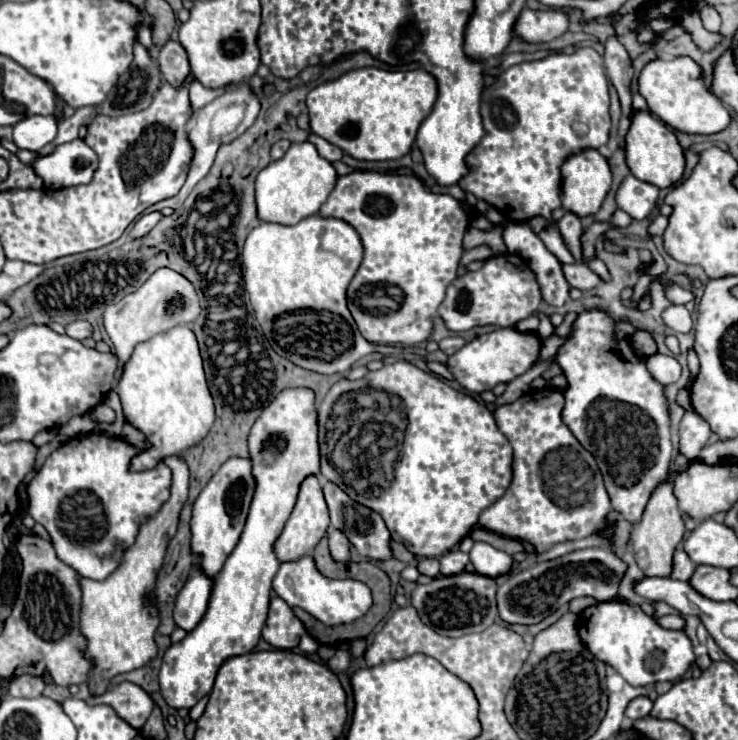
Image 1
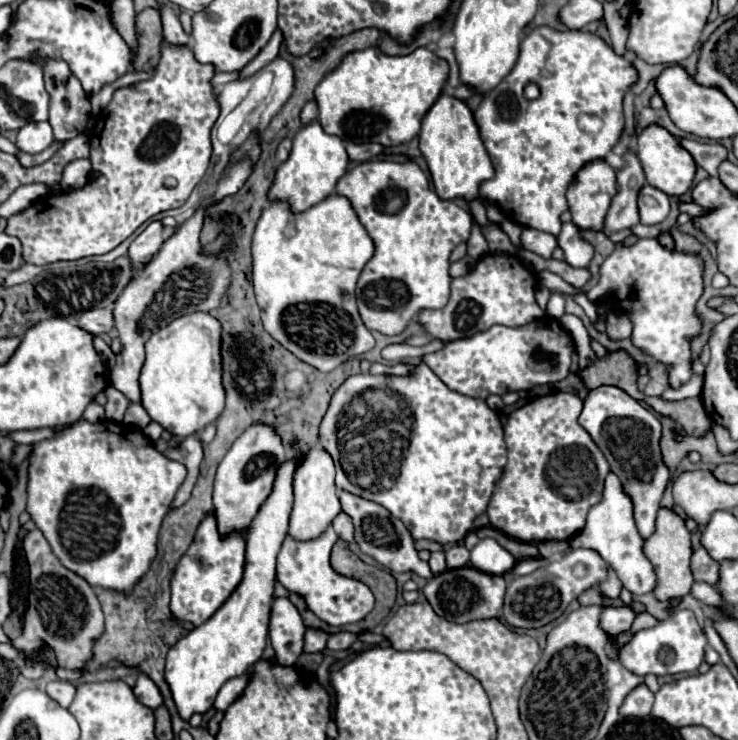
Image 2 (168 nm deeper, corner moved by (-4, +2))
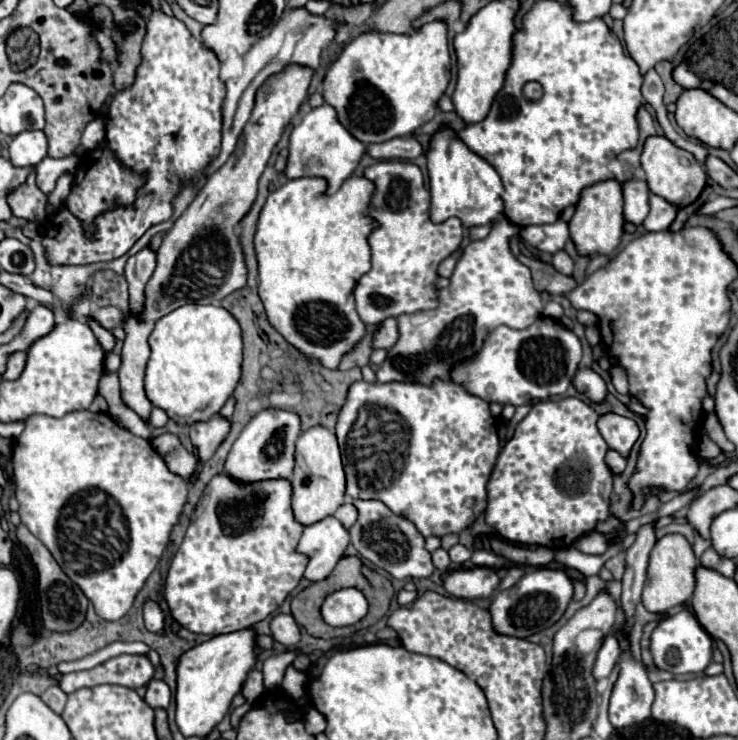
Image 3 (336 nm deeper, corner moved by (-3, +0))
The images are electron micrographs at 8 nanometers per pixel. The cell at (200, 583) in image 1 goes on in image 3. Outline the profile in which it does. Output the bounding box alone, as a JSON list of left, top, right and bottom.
[165,474,309,634]

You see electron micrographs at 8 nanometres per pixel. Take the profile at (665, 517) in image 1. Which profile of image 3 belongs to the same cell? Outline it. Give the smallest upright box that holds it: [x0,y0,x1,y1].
[643,534,697,614]

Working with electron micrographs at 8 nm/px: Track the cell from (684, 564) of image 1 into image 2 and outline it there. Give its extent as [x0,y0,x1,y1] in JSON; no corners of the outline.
[690,548,718,584]

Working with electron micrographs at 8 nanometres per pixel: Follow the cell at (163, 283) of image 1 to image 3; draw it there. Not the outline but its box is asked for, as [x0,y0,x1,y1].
[119,64,315,422]

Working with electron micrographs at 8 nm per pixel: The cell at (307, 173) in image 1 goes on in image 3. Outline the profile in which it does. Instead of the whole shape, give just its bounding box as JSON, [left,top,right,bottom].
[285,104,365,194]

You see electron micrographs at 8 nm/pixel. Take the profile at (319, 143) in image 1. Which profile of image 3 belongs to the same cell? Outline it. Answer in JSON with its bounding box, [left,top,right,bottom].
[367,138,425,160]

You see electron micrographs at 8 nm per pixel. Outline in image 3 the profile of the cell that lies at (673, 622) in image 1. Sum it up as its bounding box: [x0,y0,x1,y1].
[593,634,621,680]

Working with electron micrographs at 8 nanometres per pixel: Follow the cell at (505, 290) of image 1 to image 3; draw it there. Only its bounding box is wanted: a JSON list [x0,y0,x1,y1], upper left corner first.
[377,218,543,386]

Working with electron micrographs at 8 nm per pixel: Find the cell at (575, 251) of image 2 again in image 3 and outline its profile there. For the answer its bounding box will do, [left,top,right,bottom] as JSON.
[553,252,573,276]

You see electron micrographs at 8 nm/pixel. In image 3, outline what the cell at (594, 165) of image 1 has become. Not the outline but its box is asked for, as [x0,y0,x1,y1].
[569,180,623,256]

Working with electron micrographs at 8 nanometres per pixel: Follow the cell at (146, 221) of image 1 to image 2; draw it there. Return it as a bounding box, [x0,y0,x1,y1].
[128,220,166,274]

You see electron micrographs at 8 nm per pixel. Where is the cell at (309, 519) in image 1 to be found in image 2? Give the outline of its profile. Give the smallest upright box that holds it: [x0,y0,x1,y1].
[288,448,340,542]

